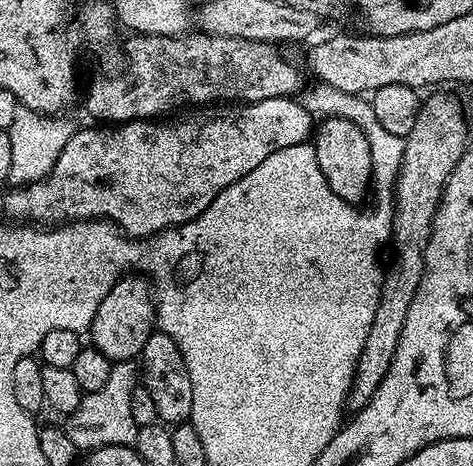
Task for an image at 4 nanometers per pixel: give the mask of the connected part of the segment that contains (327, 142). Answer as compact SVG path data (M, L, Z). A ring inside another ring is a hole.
M343 116L325 117L316 124L311 142L315 149L315 161L319 161L319 169L323 169L327 185L331 185L331 189L339 193L343 201L360 204L360 199L370 194L375 178L375 148L369 144L363 129L355 121L345 120Z

